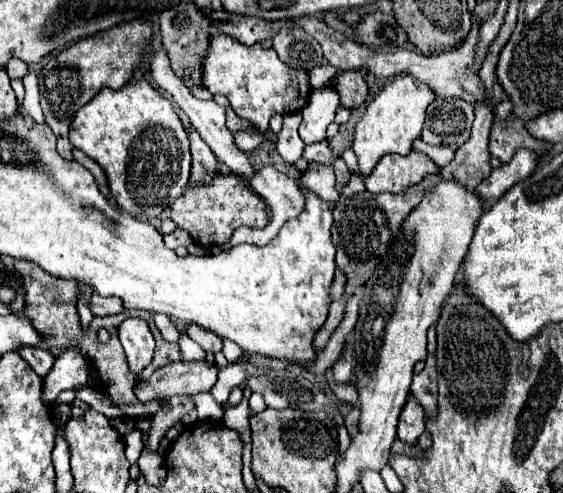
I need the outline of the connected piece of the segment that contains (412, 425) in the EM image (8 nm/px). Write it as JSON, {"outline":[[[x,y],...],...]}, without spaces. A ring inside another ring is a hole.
{"outline":[[[410,394],[400,412],[398,438],[408,444],[416,444],[418,436],[424,432],[424,418],[424,408],[420,408],[420,404],[416,404],[416,398],[412,398]]]}

